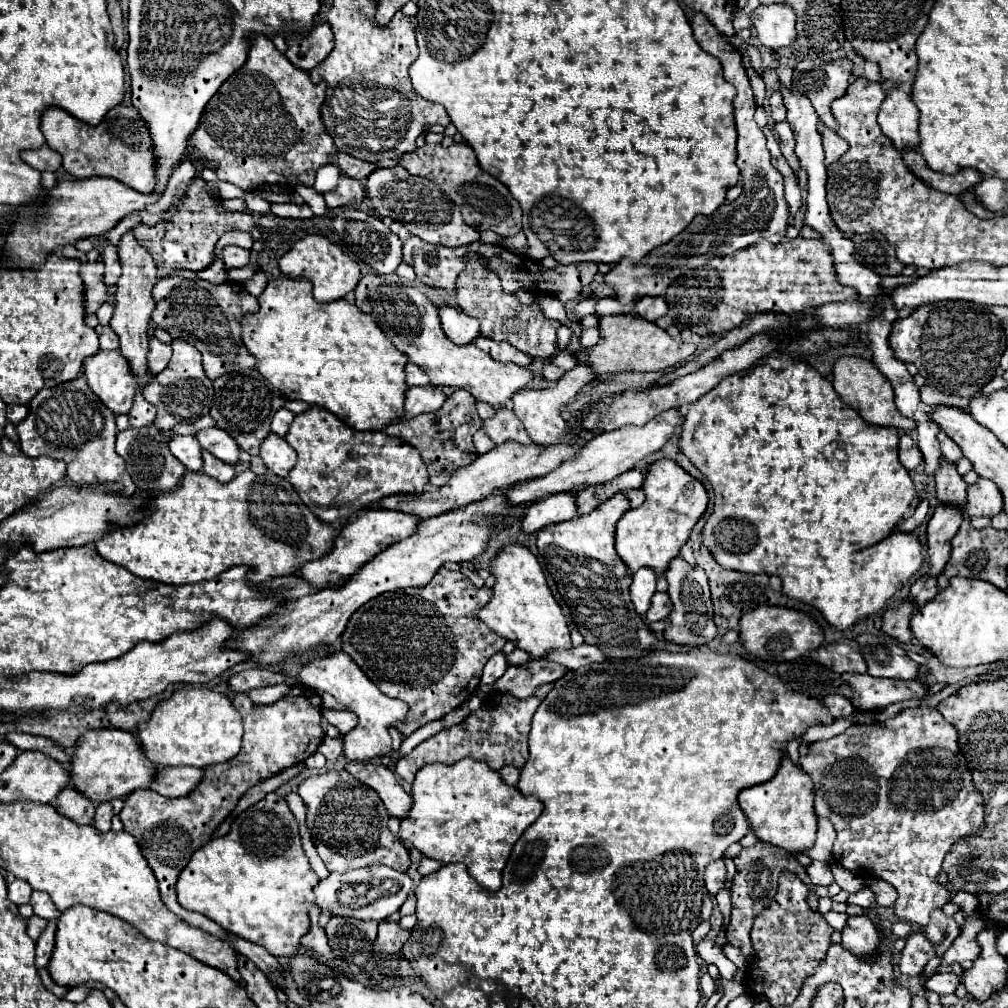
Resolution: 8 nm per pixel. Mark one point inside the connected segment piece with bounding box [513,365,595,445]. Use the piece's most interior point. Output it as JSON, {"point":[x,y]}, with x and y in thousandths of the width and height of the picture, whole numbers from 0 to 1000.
{"point":[534,407]}

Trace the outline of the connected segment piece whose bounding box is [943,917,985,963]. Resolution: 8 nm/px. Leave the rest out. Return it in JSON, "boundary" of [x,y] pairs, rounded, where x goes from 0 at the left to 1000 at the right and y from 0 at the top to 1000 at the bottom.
{"boundary":[[[959,910],[957,920],[953,922],[951,930],[945,934],[945,938],[939,941],[936,947],[936,955],[955,955],[959,951],[969,951],[971,949],[971,939],[967,930],[977,922],[973,910]]]}

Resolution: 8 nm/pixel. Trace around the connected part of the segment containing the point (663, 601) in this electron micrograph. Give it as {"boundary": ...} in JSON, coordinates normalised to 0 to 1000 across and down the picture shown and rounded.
{"boundary":[[[650,588],[648,590],[648,596],[646,596],[646,602],[644,606],[640,608],[642,616],[648,618],[648,616],[656,616],[664,610],[666,606],[666,596],[664,596],[664,590],[662,588]]]}

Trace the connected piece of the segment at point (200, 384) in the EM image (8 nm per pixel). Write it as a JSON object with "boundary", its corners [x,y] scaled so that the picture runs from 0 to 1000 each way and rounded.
{"boundary":[[[180,336],[170,340],[172,354],[168,364],[152,374],[144,386],[144,396],[156,404],[156,426],[172,426],[178,420],[193,420],[197,414],[205,412],[211,400],[211,378],[203,372],[199,362],[199,350]]]}

